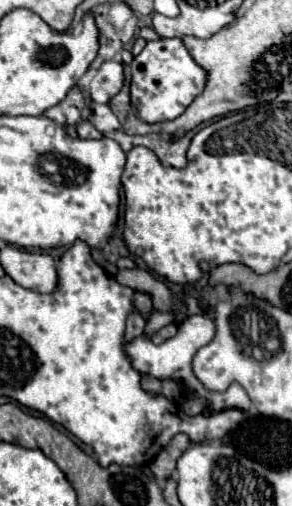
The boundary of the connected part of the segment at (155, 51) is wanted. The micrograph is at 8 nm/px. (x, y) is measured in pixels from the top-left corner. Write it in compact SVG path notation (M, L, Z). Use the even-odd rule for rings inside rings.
M161 38L157 42L147 42L143 52L135 56L131 72L131 104L137 108L139 120L149 124L175 120L181 116L193 98L203 92L207 80L207 72L195 64L181 38Z

